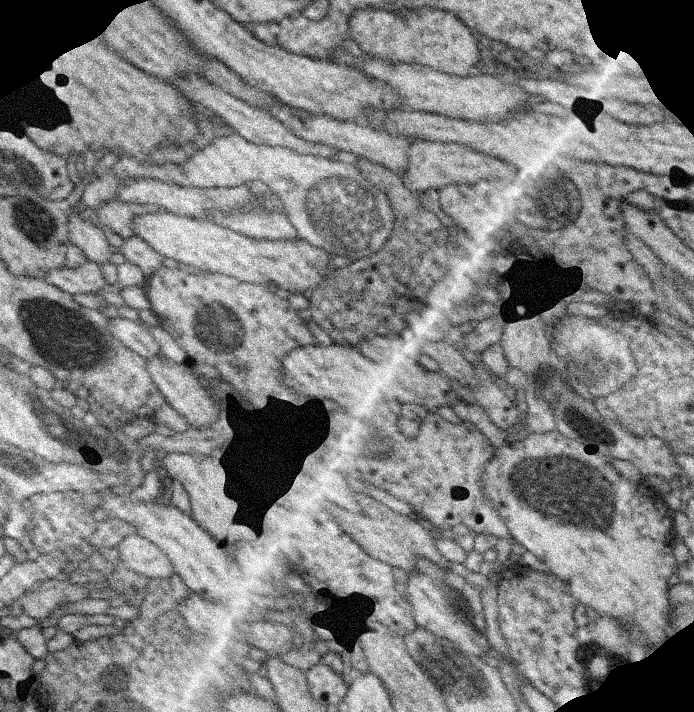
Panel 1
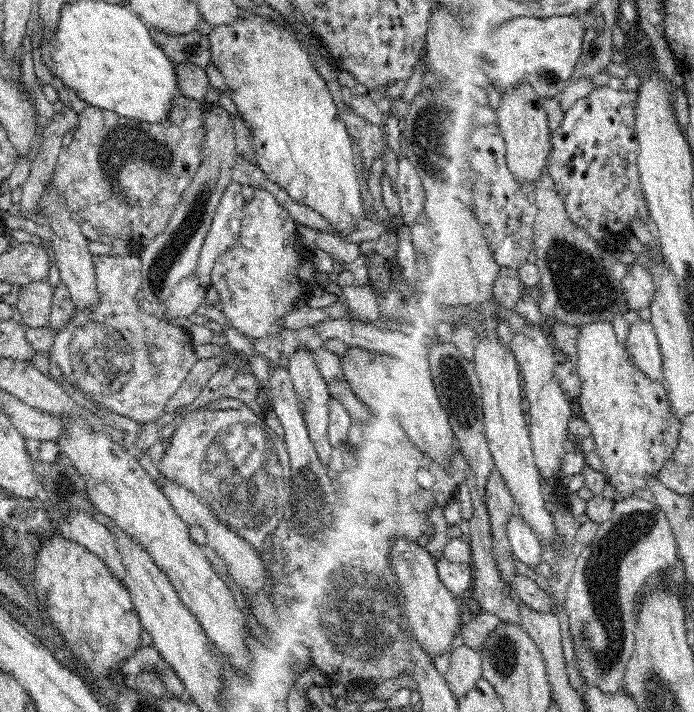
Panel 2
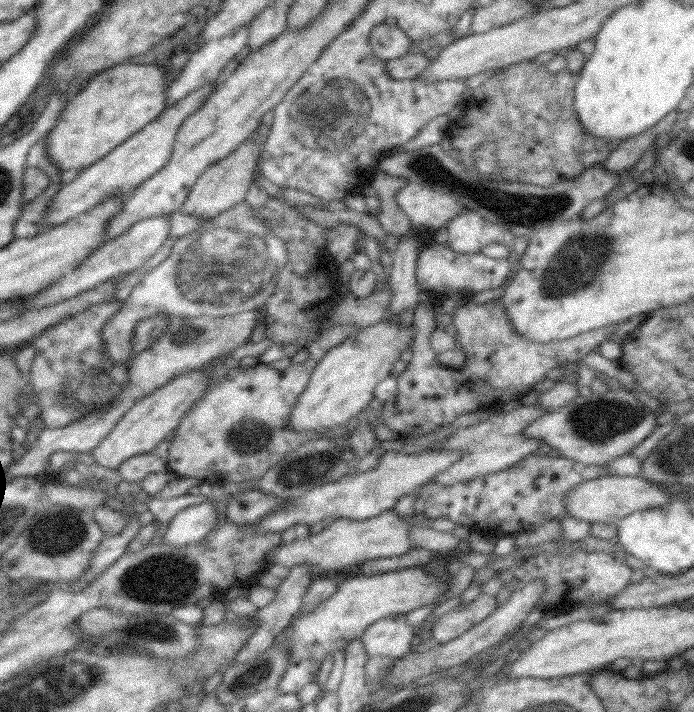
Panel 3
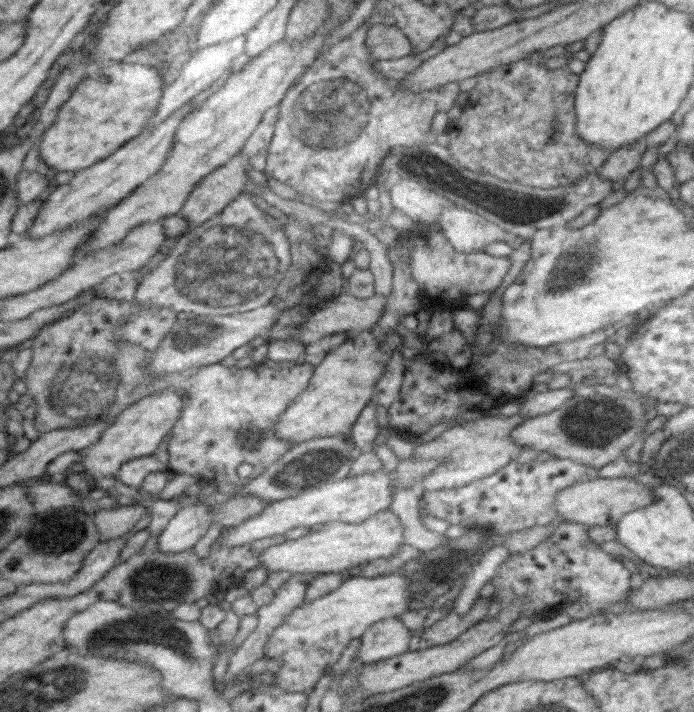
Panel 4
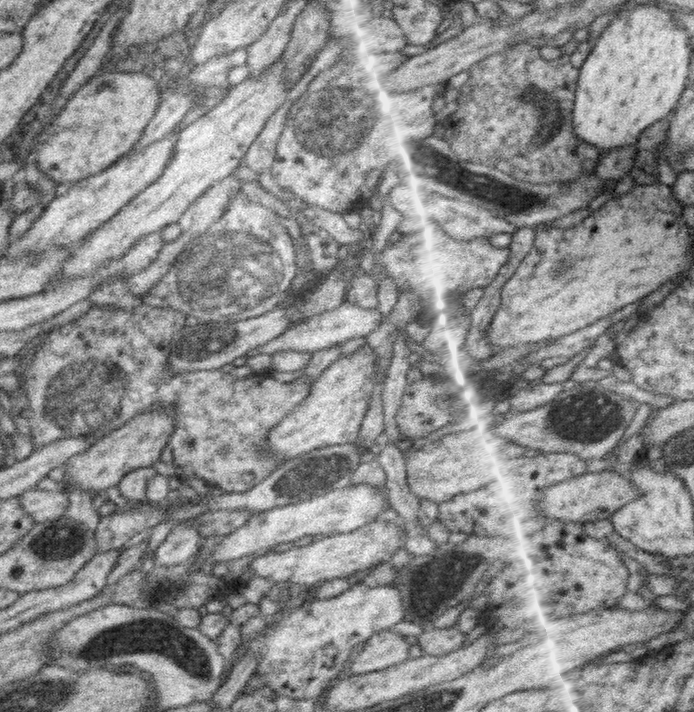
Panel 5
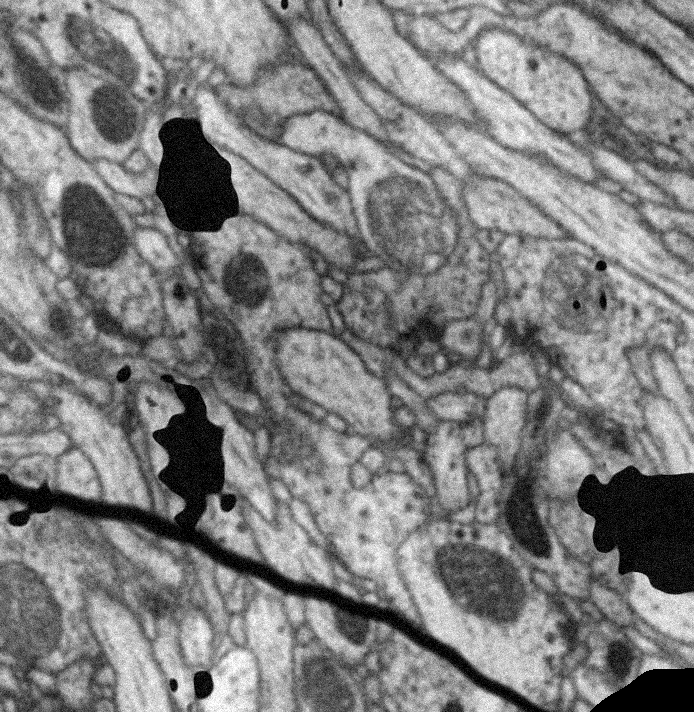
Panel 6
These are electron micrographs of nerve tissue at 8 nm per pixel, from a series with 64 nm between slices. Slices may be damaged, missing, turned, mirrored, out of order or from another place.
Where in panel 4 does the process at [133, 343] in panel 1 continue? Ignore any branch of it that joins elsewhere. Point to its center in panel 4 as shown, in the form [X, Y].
[191, 524]

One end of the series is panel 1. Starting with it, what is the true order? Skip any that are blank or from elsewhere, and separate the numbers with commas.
1, 6, 3, 4, 5, 2

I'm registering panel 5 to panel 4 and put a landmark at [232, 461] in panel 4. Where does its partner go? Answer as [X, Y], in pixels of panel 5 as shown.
[234, 468]

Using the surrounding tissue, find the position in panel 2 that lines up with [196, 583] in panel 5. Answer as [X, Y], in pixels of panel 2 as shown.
[555, 520]

